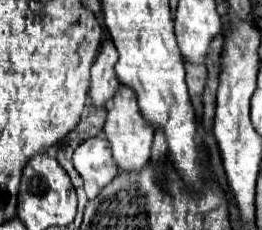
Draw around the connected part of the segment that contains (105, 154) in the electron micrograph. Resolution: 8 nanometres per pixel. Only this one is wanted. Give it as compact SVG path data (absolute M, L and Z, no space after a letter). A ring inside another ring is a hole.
M103 136L83 140L73 152L73 164L83 180L93 180L99 188L117 176L117 164L113 164L109 152L109 140Z

